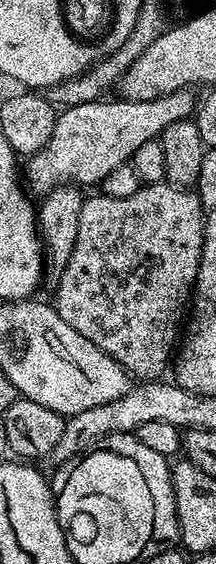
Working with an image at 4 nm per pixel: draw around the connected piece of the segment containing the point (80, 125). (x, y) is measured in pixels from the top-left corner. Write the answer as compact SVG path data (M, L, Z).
M186 88L176 90L157 98L154 102L131 102L128 100L98 100L96 102L84 102L78 106L66 105L57 115L55 132L51 132L51 140L39 152L28 155L23 166L23 178L28 189L34 195L44 196L49 194L62 184L76 184L78 187L96 187L111 172L111 168L119 168L126 165L132 159L135 148L147 144L147 140L160 138L161 133L167 128L167 124L175 124L175 120L189 118L195 110L194 91Z

